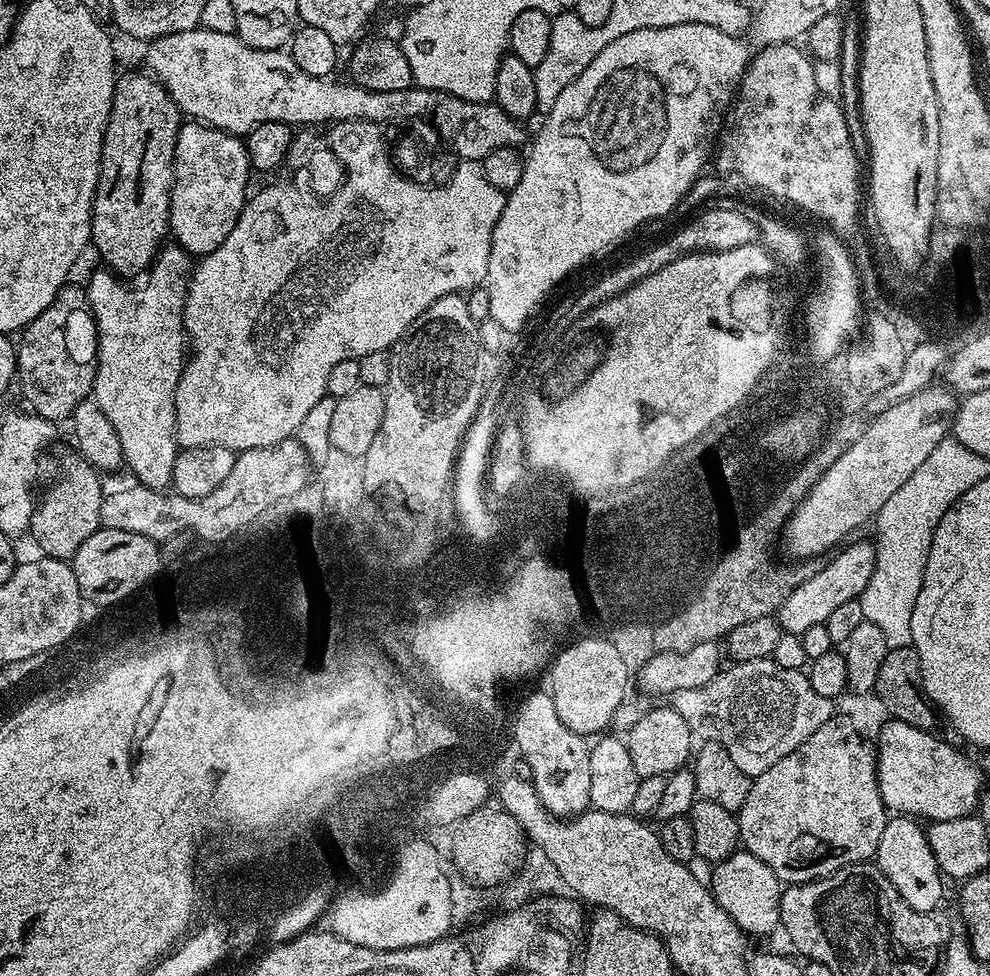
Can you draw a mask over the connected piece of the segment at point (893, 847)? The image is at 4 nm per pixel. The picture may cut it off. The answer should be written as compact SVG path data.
M903 814L889 818L886 830L882 830L882 838L878 838L874 863L882 874L886 874L886 878L890 878L890 886L902 894L910 907L919 912L931 913L944 896L946 880L934 858L934 850L930 850L927 831L916 824L919 823L913 817Z

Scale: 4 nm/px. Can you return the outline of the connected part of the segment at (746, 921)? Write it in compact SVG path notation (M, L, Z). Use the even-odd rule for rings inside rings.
M737 850L721 860L711 871L712 897L746 934L751 937L768 936L780 928L782 882L776 877L774 870L770 870L766 862L762 862L762 858L747 850Z

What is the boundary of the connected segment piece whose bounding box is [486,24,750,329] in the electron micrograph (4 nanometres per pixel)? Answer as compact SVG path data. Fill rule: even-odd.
M701 24L634 30L630 34L622 34L622 38L614 38L614 42L610 42L610 46L606 46L606 50L602 50L598 58L594 58L594 62L590 62L590 66L586 66L586 70L582 70L582 74L578 74L578 78L574 78L574 82L570 82L562 90L562 94L558 94L558 102L554 102L552 109L543 117L544 125L541 126L532 149L527 149L522 182L518 182L514 191L507 193L504 209L494 226L486 281L490 294L490 316L500 320L504 328L517 329L530 316L530 310L543 305L549 284L559 280L568 268L572 268L597 249L616 246L623 236L630 235L639 224L644 224L647 220L656 220L667 212L677 211L680 199L688 193L696 180L694 173L698 170L705 171L705 163L707 160L709 163L714 145L725 127L726 113L740 87L740 80L748 69L750 51L748 52L747 46L742 41L740 36L722 34L722 30L714 30L714 26Z

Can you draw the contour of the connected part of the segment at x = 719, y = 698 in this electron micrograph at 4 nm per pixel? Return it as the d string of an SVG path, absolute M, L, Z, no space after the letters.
M771 658L756 661L739 661L731 666L733 668L725 667L712 681L706 682L704 686L698 686L696 689L678 690L673 693L670 696L670 707L678 714L682 714L682 718L686 718L686 726L690 726L693 737L699 738L704 742L710 740L718 742L724 747L726 754L730 754L730 758L734 758L734 763L737 764L738 770L742 770L742 774L746 774L749 778L758 777L766 770L770 770L770 766L774 766L774 762L782 762L782 758L786 758L786 754L790 754L794 750L798 750L798 746L802 746L802 742L806 742L806 738L810 738L810 734L814 734L814 730L821 728L827 720L833 719L833 701L822 698L822 694L818 694L818 690L814 690L814 686L810 686L807 675L803 671L782 670L782 666L775 664Z

